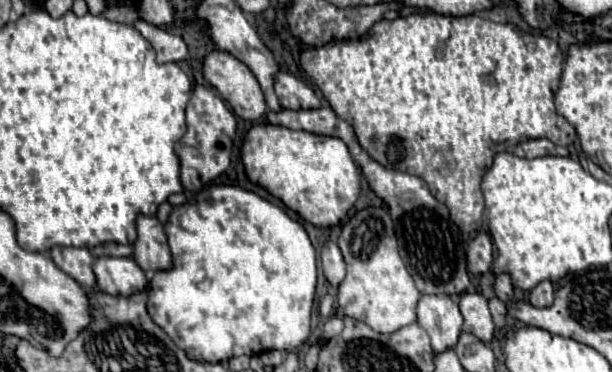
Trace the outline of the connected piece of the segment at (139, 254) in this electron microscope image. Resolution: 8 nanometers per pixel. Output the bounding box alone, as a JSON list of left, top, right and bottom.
[134,215,172,271]

